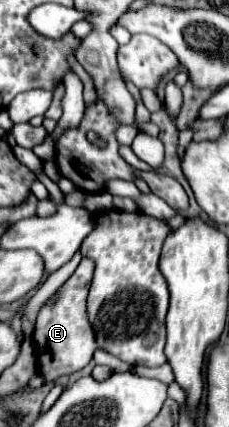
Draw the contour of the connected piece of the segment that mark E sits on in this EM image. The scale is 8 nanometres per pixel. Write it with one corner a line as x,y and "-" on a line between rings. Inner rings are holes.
82,258
76,272
58,290
56,302
50,304
48,300
36,318
34,342
38,344
38,366
44,372
46,380
56,380
64,374
82,370
92,360
92,354
96,350
96,334
86,314
86,300
88,300
88,286
92,282
92,270
94,270
94,262
90,258

